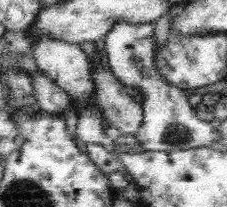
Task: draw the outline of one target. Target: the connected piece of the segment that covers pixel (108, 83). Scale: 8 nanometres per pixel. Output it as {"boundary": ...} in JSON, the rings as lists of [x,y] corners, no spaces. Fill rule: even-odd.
{"boundary":[[[92,41],[86,43],[78,43],[80,48],[86,52],[92,78],[95,81],[95,97],[93,103],[100,109],[103,119],[114,125],[122,134],[134,135],[143,119],[143,106],[128,94],[128,88],[113,74],[109,65],[102,65],[102,55],[96,49],[96,45]]]}

